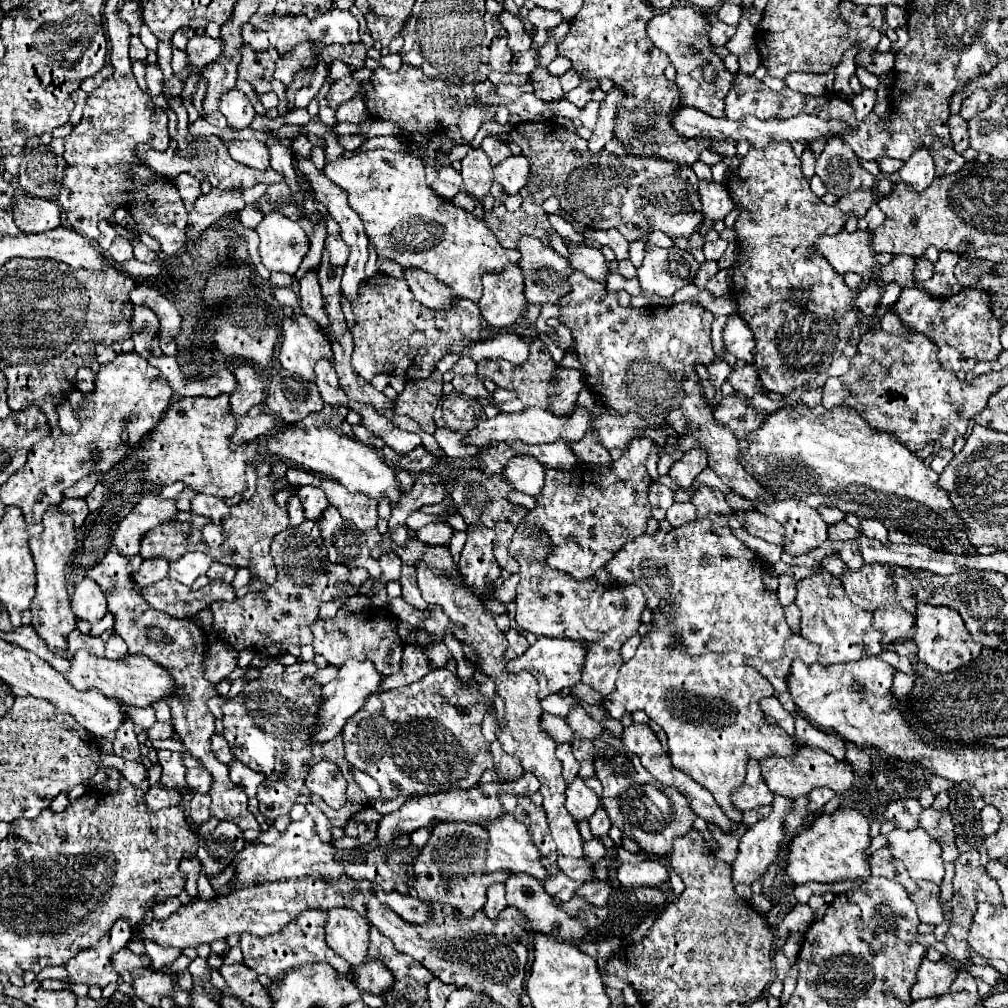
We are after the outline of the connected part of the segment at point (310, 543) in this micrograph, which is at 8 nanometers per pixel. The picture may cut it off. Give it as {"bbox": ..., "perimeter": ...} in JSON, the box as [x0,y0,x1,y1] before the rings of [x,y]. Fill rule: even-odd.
{"bbox":[212,521,350,657],"perimeter":[[[304,521],[296,529],[288,527],[278,533],[272,541],[272,559],[278,569],[276,583],[258,593],[248,593],[232,603],[214,601],[212,627],[220,637],[226,637],[236,649],[256,647],[268,657],[284,655],[290,645],[312,643],[312,623],[318,621],[320,603],[336,601],[340,597],[342,585],[348,583],[350,569],[328,561],[326,545],[316,523]],[[304,571],[304,573],[302,573]]]}

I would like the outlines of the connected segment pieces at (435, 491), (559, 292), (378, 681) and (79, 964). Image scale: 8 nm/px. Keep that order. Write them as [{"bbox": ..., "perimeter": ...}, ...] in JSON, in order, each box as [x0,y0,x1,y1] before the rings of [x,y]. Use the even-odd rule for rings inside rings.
[{"bbox":[388,475,446,533],"perimeter":[[[420,475],[420,479],[414,483],[410,493],[404,493],[400,499],[400,505],[392,509],[392,517],[388,519],[390,533],[406,523],[406,517],[430,503],[440,503],[446,497],[446,491],[442,487],[442,479],[438,475]]]},{"bbox":[518,237,572,305],"perimeter":[[[522,237],[518,243],[518,251],[522,253],[518,267],[524,271],[524,283],[526,283],[526,299],[528,303],[536,305],[536,303],[558,303],[560,297],[564,297],[570,289],[570,275],[572,275],[572,267],[568,265],[568,259],[564,259],[562,255],[558,255],[554,249],[544,247],[538,239],[534,237]]]},{"bbox":[314,659,382,741],"perimeter":[[[348,659],[340,669],[338,675],[332,683],[324,685],[324,701],[322,701],[322,709],[320,709],[320,717],[322,717],[322,725],[320,731],[314,735],[314,741],[328,741],[332,737],[336,737],[346,719],[352,717],[362,705],[364,701],[374,695],[380,693],[380,685],[382,685],[382,675],[376,673],[376,667],[372,665],[372,661],[356,661],[356,659]]]},{"bbox":[64,919,130,987],"perimeter":[[[118,919],[114,927],[98,941],[96,947],[76,953],[64,967],[70,973],[70,983],[86,983],[106,987],[118,981],[118,973],[112,969],[112,955],[126,949],[130,939],[128,919]]]}]

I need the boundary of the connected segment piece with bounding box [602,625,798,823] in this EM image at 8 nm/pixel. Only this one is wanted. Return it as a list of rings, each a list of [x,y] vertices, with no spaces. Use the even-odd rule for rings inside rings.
[[[668,625],[650,629],[642,637],[636,655],[622,663],[618,687],[602,701],[602,705],[610,717],[618,721],[636,709],[646,711],[646,715],[656,721],[668,737],[672,765],[706,787],[722,811],[732,821],[740,823],[742,813],[732,807],[730,797],[732,789],[738,789],[746,777],[748,757],[792,757],[798,749],[792,741],[794,717],[776,697],[772,697],[774,687],[768,679],[744,665],[740,653],[688,655],[676,645],[680,645],[680,629]],[[762,711],[774,717],[782,729],[766,725]]]

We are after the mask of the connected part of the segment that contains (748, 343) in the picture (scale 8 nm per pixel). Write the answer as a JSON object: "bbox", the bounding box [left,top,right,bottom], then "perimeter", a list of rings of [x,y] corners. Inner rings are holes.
{"bbox":[724,315,756,363],"perimeter":[[[738,315],[728,317],[728,323],[724,327],[724,345],[738,359],[744,359],[746,363],[752,363],[756,343],[754,343],[752,331],[748,329],[748,325]]]}

